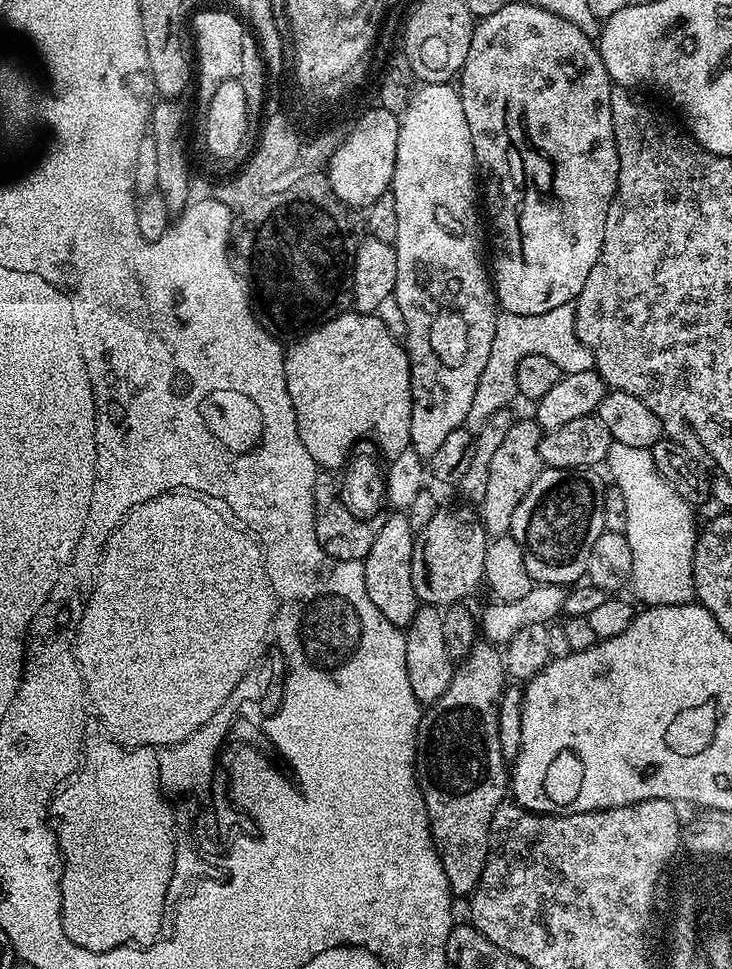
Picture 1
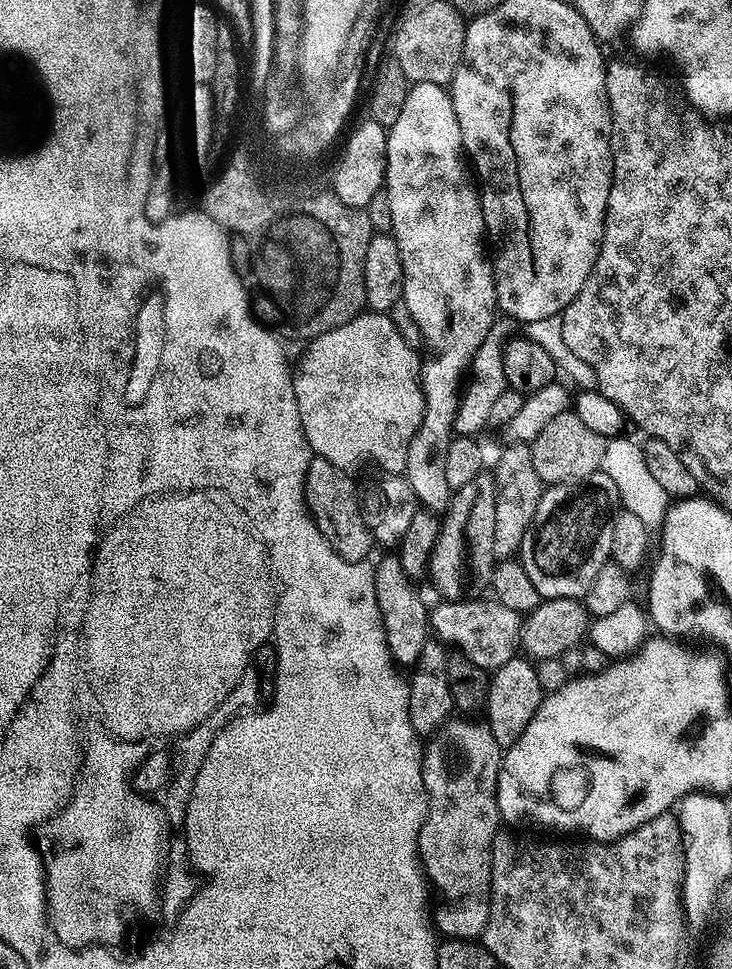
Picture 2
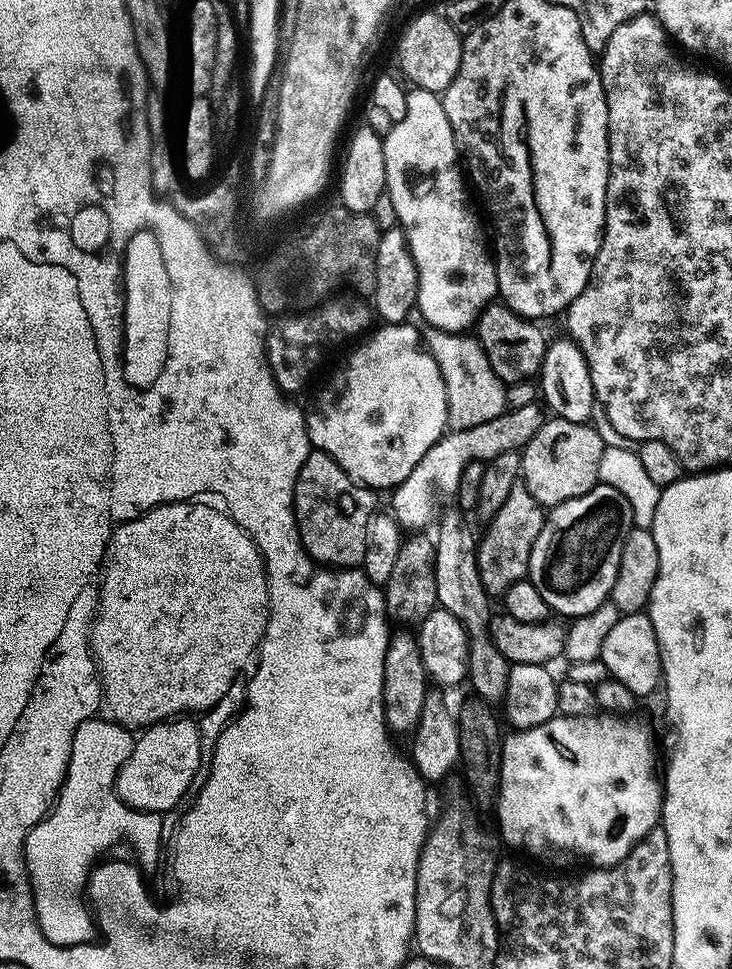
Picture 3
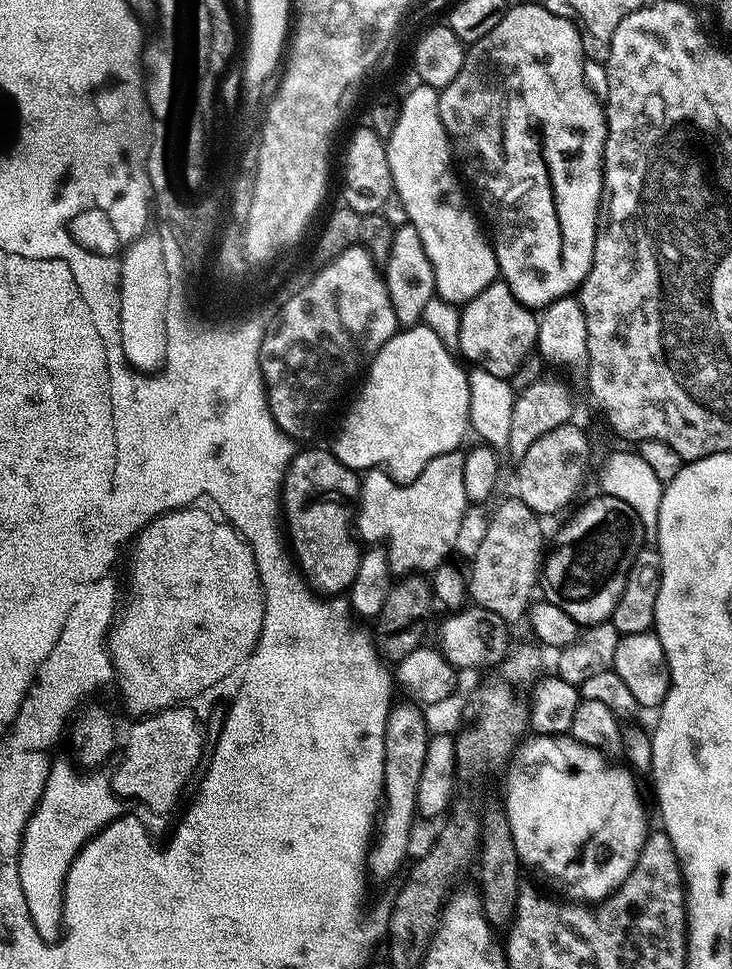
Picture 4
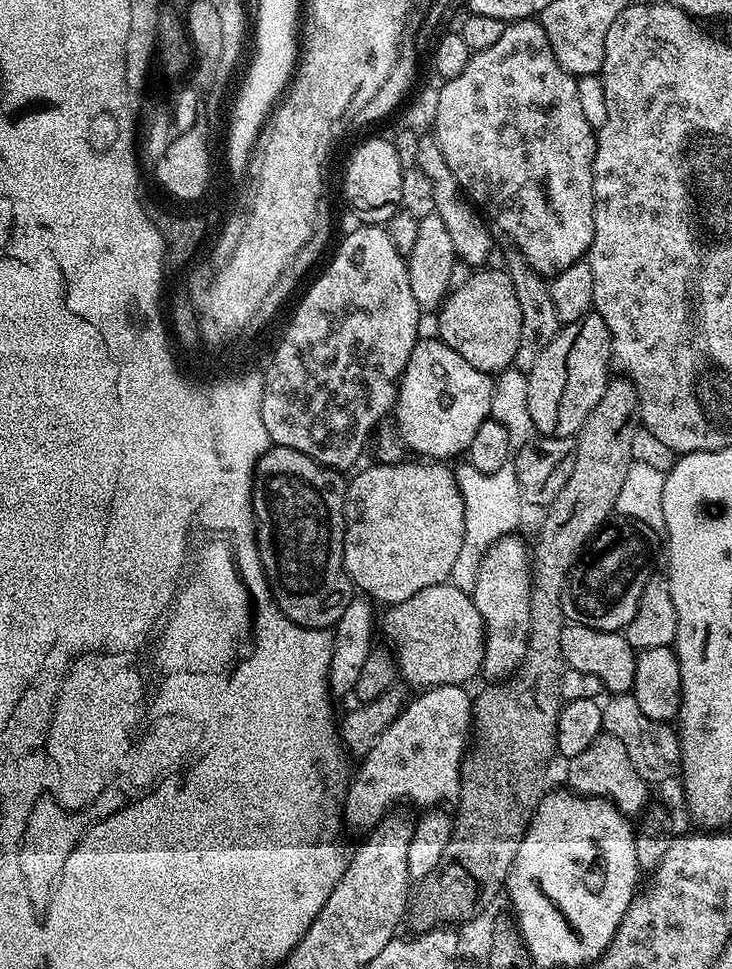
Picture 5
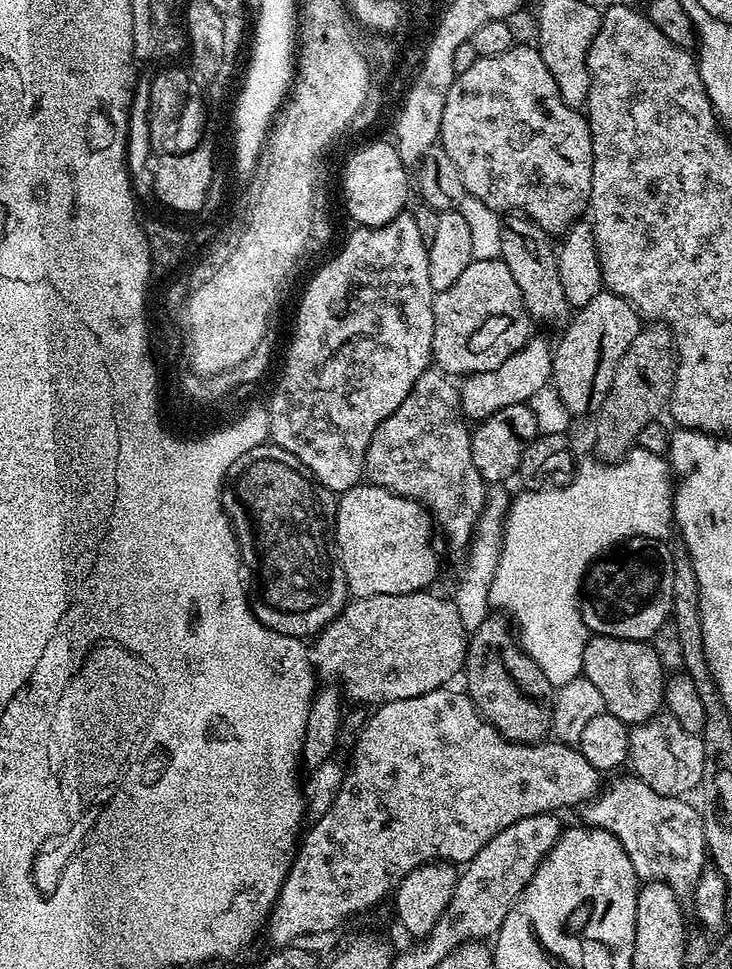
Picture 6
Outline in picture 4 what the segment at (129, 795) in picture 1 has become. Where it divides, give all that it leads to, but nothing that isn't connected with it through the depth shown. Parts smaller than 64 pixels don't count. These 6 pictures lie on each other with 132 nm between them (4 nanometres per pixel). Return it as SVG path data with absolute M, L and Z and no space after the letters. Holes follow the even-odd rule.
M49 763L45 788L40 790L36 809L24 825L24 837L20 843L18 878L22 882L22 894L26 898L26 910L30 910L32 929L46 942L55 942L62 935L64 908L60 905L60 880L64 880L64 868L72 860L72 852L80 848L80 840L95 832L104 820L116 816L116 804L107 792L104 781L98 782L90 794L84 784L76 780L67 765Z

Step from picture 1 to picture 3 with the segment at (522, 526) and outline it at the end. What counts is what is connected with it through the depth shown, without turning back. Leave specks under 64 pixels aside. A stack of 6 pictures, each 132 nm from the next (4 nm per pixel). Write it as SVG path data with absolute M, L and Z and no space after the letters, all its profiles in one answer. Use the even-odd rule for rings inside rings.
M597 483L586 494L547 509L542 530L538 538L534 538L534 546L530 550L527 579L531 580L538 594L542 594L553 613L561 612L567 618L590 614L598 610L598 606L609 603L614 578L618 578L618 562L622 562L622 546L633 526L630 502L626 502L614 486Z

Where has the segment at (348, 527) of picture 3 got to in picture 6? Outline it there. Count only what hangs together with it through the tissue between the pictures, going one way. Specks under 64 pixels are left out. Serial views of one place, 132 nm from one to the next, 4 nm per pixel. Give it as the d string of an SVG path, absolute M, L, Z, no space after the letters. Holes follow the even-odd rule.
M265 442L254 446L250 450L246 450L236 461L228 468L228 478L224 482L223 488L220 490L220 497L224 503L224 512L232 524L233 534L236 535L237 546L240 547L241 565L252 575L252 584L250 580L250 588L254 595L251 597L250 603L252 612L256 616L258 622L262 622L270 630L274 630L278 634L286 634L287 636L299 636L301 638L315 637L323 628L329 624L332 619L344 609L345 604L349 603L350 593L348 591L348 583L344 577L344 571L340 565L340 557L336 554L336 501L337 497L326 486L322 486L314 477L308 474L308 471L302 466L302 462L298 462L298 458L294 458L294 454L290 454L286 450L282 450L278 445Z

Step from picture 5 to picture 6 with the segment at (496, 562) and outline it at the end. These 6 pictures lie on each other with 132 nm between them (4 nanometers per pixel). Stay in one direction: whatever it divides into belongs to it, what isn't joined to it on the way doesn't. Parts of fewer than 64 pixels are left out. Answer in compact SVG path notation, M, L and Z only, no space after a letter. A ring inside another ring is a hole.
M489 614L486 622L482 622L482 626L471 633L466 676L467 672L466 691L477 710L508 740L516 744L534 744L543 741L547 737L544 735L552 732L552 704L543 704L532 693L532 684L528 681L539 681L540 669L520 647L513 625L503 615Z

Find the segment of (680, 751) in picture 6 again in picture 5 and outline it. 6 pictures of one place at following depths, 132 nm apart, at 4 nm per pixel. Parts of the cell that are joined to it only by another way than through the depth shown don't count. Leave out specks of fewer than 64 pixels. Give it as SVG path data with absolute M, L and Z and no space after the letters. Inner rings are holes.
M612 694L607 698L608 701L600 704L604 732L618 738L618 742L626 746L626 754L639 770L640 777L655 782L655 780L668 780L675 772L677 775L682 764L677 729L659 720L646 718L646 714L642 714L638 706L636 697L631 694Z

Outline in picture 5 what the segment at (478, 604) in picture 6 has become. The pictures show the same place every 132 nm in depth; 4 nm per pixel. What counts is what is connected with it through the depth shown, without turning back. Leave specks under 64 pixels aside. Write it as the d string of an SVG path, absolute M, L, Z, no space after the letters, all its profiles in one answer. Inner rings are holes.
M515 463L502 466L502 470L494 470L494 474L482 474L469 471L468 484L461 487L464 503L464 529L462 530L462 546L454 562L454 570L450 583L458 586L458 590L472 593L478 582L478 572L482 566L482 558L498 542L498 538L513 535L520 524L520 515L526 511L526 505L520 487Z

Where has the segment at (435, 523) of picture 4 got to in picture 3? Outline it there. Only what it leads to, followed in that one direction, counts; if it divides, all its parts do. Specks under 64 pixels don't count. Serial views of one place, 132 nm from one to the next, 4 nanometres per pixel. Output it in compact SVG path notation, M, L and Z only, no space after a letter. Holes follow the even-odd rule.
M533 402L530 405L509 407L498 418L490 418L490 422L482 422L482 426L470 426L469 428L454 428L445 431L444 437L426 454L422 454L422 462L410 470L410 478L402 482L391 493L391 515L396 517L401 529L416 528L412 530L424 530L428 523L435 521L436 503L440 500L440 492L454 494L458 490L458 482L462 482L462 470L470 466L475 460L489 461L498 458L503 452L514 452L523 449L524 445L534 438L534 434L540 429L546 419L545 413L540 413L541 405Z

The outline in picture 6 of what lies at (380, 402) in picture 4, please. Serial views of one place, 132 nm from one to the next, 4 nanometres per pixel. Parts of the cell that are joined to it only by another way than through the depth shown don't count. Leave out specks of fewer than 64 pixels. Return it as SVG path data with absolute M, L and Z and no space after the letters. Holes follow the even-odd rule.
M533 338L523 348L510 354L510 358L502 362L502 366L489 372L476 372L473 376L463 377L458 384L461 413L469 421L479 422L506 406L528 404L532 396L538 394L538 390L549 387L552 378L553 351L551 343L547 344L544 340Z

